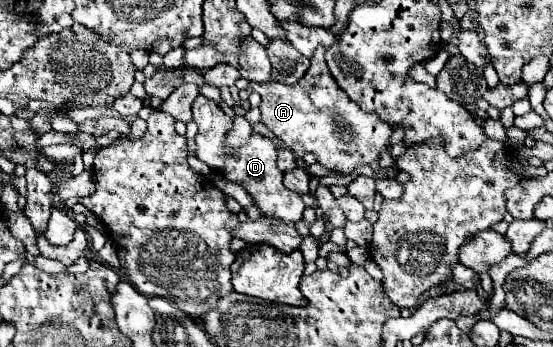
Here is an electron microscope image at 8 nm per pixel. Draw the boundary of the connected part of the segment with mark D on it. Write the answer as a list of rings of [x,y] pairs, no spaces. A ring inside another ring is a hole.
[[[198,95],[194,105],[192,105],[192,113],[194,113],[194,121],[198,123],[198,135],[196,135],[196,157],[206,163],[210,169],[220,171],[228,181],[242,185],[254,199],[254,205],[262,211],[264,217],[272,217],[284,223],[298,223],[302,219],[302,213],[306,209],[304,201],[300,195],[290,193],[282,179],[284,179],[284,171],[278,169],[276,165],[276,157],[278,157],[278,147],[266,139],[264,135],[252,133],[247,145],[242,145],[234,151],[226,149],[226,135],[232,129],[232,119],[210,99]]]

